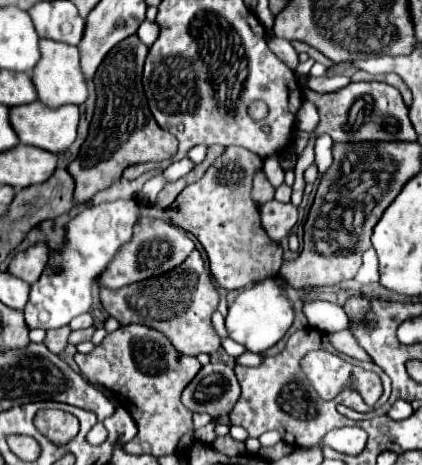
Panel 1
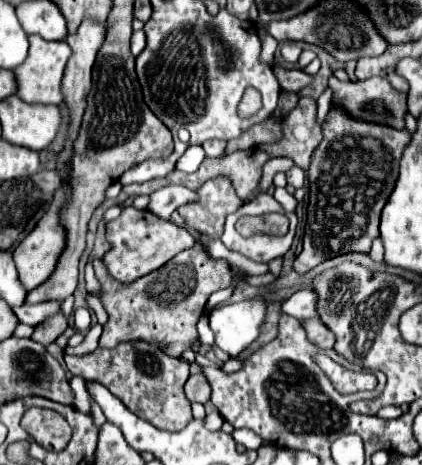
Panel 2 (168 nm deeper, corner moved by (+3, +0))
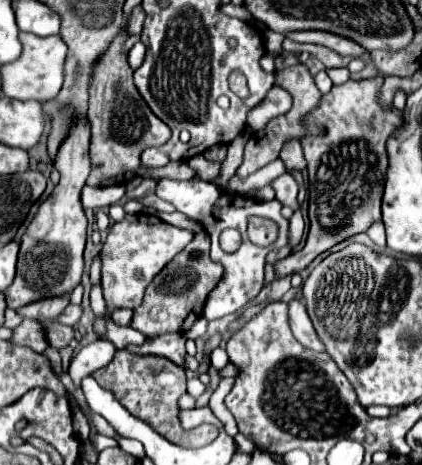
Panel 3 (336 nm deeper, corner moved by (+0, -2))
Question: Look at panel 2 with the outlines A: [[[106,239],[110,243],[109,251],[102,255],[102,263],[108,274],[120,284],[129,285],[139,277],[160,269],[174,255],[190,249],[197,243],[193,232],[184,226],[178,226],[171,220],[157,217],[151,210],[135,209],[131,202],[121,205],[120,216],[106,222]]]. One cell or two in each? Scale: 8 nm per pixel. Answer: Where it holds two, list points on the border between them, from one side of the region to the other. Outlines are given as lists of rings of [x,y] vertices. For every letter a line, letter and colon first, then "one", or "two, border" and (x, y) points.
A: one

